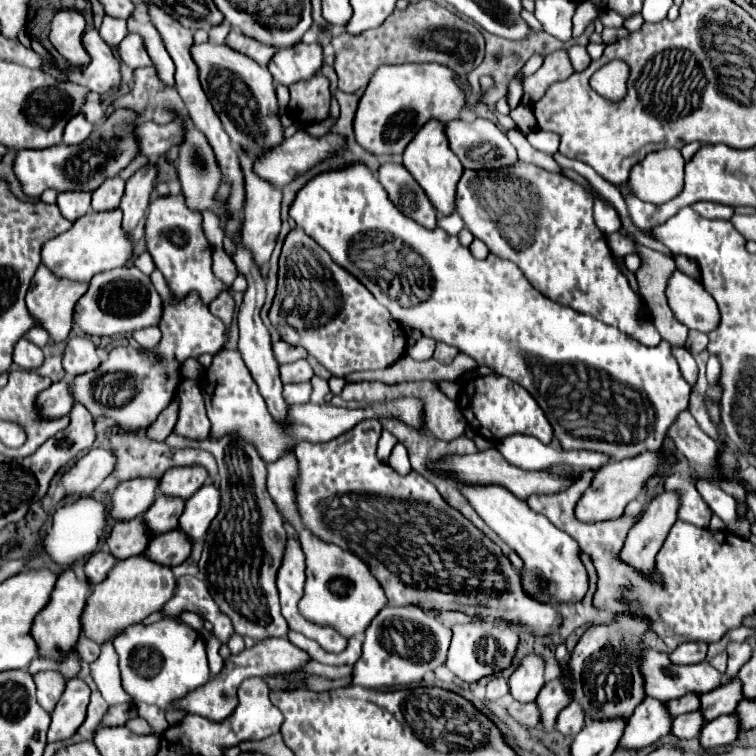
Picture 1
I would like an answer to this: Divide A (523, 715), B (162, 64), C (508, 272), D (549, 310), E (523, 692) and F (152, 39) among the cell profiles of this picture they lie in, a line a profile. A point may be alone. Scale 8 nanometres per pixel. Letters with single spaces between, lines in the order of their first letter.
A
B F
C D
E

